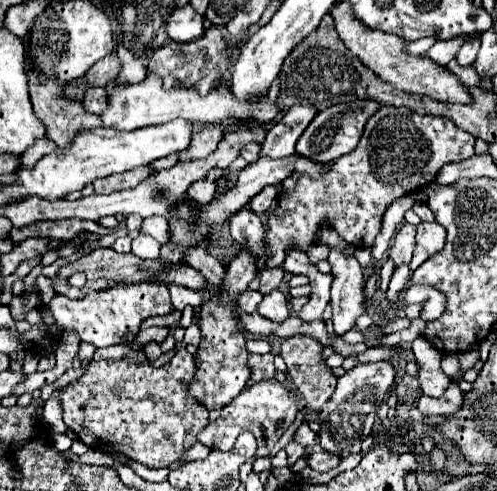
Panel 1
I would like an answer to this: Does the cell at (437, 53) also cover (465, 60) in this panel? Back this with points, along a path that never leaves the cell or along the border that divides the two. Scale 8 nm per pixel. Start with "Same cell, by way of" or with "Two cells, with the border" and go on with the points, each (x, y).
Two cells, with the border (456, 59), (458, 51), (461, 50), (462, 45), (468, 43), (469, 40), (480, 39)

